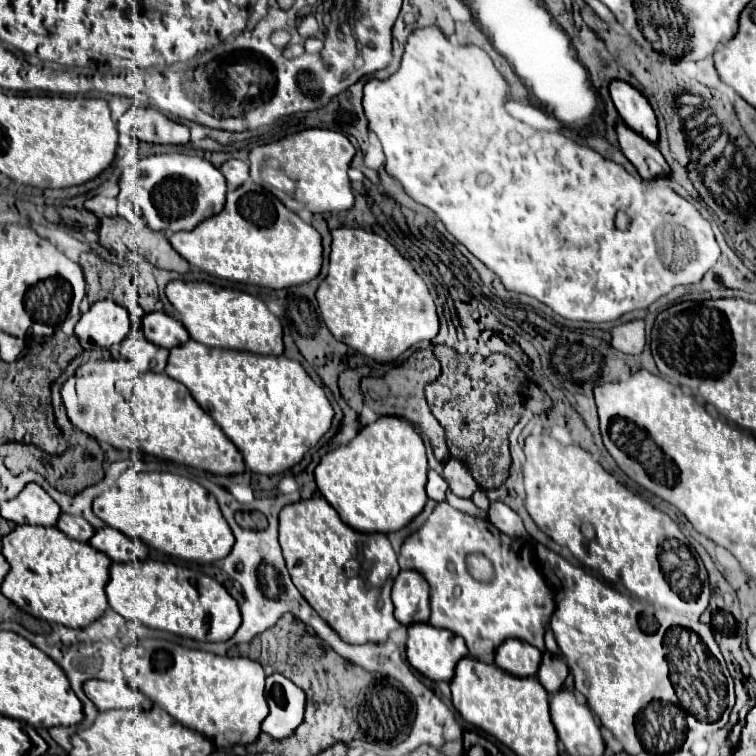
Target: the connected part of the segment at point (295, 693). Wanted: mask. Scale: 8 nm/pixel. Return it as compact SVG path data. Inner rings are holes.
M274 673L266 677L266 699L270 705L270 715L262 721L262 731L274 739L290 737L304 719L304 691L284 675Z

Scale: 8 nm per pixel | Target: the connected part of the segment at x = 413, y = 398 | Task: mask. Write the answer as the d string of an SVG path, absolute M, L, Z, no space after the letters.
M420 349L420 351L414 351L402 365L390 369L384 377L380 377L380 379L366 377L362 381L362 393L364 393L364 403L374 413L398 415L398 417L404 417L406 421L410 421L412 425L420 427L426 433L426 437L430 439L436 459L446 461L450 455L448 455L448 447L446 447L446 439L444 439L444 429L440 427L440 423L436 421L436 417L428 409L428 403L424 397L424 387L428 383L436 381L438 377L440 377L440 361L434 357L432 349Z

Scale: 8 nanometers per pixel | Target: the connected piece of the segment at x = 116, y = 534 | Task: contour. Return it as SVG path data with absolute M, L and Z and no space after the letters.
M104 527L96 531L94 537L90 539L90 545L102 551L104 555L108 555L114 563L144 561L148 557L148 547L142 541L130 539L128 535L112 527Z

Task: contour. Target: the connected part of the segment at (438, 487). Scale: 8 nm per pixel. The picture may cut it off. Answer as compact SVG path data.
M430 469L430 471L428 471L428 485L426 485L428 497L440 503L440 501L444 501L444 493L446 493L446 489L448 489L448 483L444 481L444 477Z

